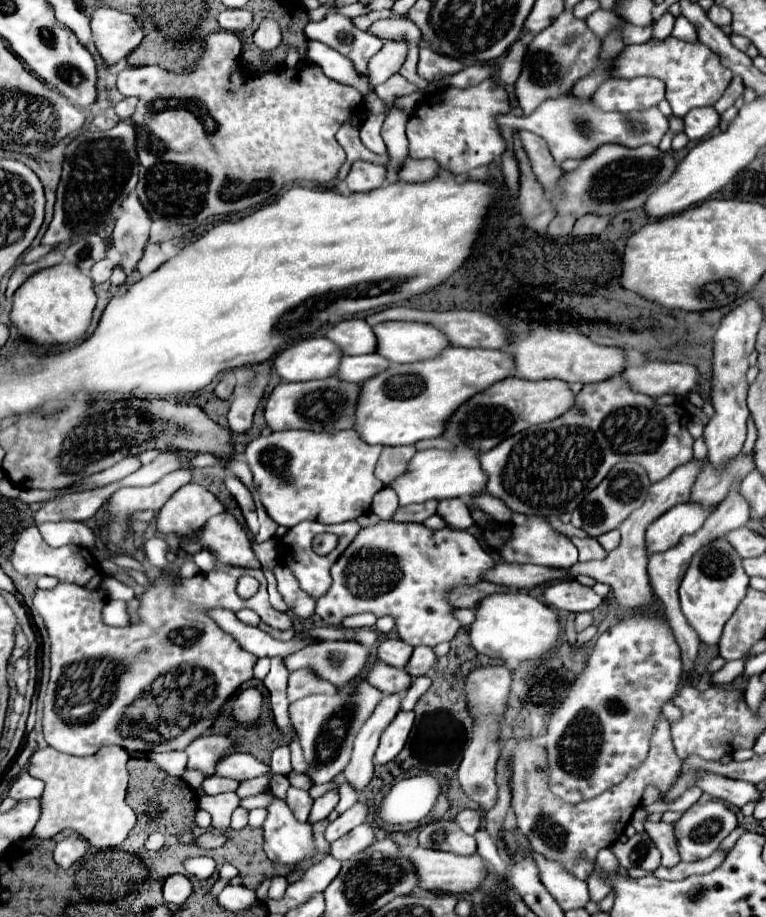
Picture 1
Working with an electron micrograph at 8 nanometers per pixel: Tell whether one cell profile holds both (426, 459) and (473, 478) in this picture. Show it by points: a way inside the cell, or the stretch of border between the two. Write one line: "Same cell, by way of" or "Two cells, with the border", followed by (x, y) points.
Same cell, by way of (436, 478)

